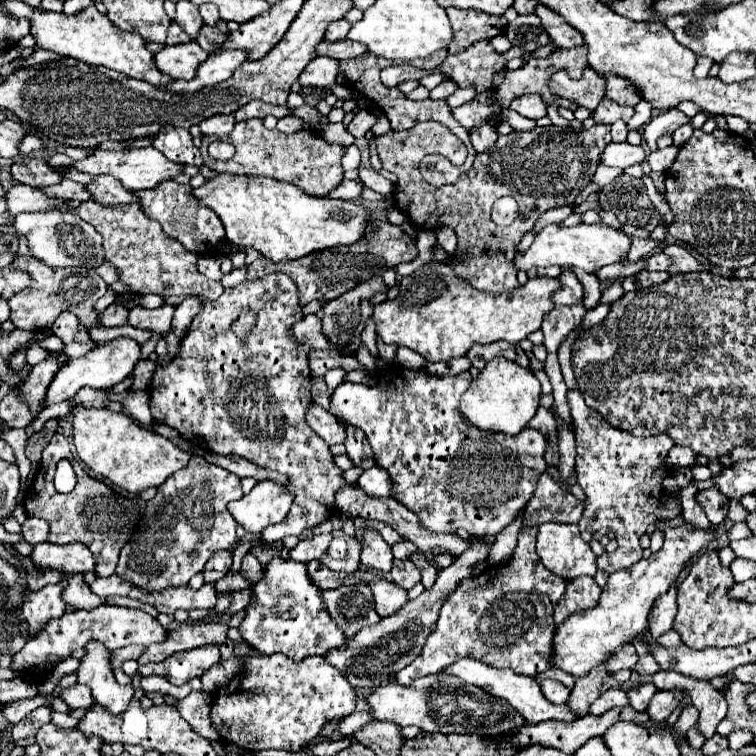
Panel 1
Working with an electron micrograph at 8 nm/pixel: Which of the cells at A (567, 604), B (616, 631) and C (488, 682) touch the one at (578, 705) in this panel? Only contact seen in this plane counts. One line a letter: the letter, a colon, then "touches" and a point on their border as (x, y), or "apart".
A: apart
B: touches (591, 670)
C: touches (571, 710)

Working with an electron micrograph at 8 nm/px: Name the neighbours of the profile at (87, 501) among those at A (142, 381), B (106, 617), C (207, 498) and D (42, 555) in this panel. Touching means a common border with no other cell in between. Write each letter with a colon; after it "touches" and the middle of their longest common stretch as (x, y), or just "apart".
A: apart
B: apart
C: touches (125, 544)
D: touches (83, 545)

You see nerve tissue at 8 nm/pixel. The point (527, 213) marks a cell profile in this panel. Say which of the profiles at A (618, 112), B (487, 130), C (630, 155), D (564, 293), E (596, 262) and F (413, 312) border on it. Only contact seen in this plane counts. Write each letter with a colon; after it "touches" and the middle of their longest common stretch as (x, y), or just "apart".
A: touches (603, 123)
B: touches (491, 146)
C: touches (602, 151)
D: apart
E: touches (513, 262)
F: touches (473, 286)

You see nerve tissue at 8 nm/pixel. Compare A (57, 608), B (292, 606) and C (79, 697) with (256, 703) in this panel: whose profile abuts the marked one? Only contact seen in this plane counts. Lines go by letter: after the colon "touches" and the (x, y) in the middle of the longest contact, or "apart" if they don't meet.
A: apart
B: touches (279, 652)
C: apart

